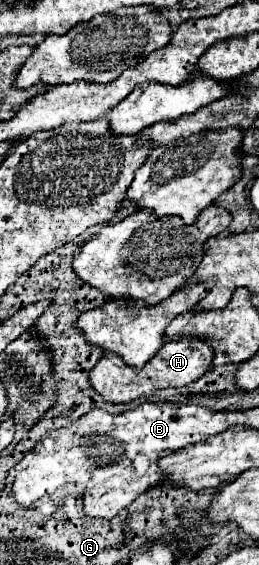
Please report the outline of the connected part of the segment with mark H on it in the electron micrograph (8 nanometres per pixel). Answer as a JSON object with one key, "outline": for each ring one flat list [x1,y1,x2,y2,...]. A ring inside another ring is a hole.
{"outline":[[183,338,179,342,165,342,161,350,147,362,145,368,133,370,121,362,115,354,105,354,97,366,89,372,89,384,91,388,109,404,125,404,131,400,137,400,139,396,149,396,163,388,181,388,185,384,195,382,201,378,213,358,213,348,207,342,201,342,197,338]]}

